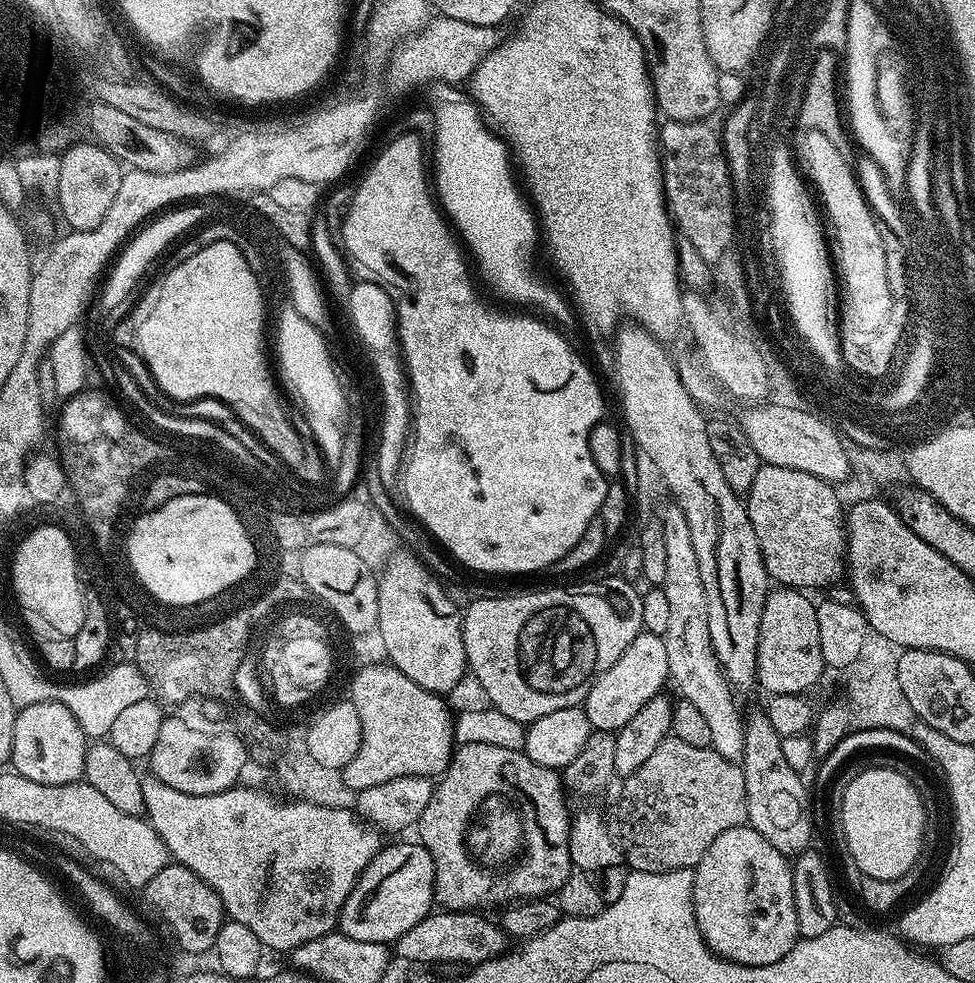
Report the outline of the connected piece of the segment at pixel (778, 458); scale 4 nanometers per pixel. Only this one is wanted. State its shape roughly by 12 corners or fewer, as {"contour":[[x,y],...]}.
{"contour":[[771,402],[742,431],[763,463],[849,479],[832,424]]}

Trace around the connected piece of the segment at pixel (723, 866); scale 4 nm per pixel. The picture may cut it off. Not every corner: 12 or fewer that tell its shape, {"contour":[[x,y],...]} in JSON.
{"contour":[[750,826],[710,842],[694,918],[723,960],[770,966],[800,935],[789,857]]}

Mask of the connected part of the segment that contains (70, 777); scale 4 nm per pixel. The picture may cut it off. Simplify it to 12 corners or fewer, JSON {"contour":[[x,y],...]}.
{"contour":[[56,700],[17,711],[10,764],[46,786],[77,783],[88,749]]}

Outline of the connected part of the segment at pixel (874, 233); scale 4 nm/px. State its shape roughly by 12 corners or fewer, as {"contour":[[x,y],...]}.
{"contour":[[802,136],[832,223],[839,339],[872,344],[886,311],[886,237],[849,157]]}

